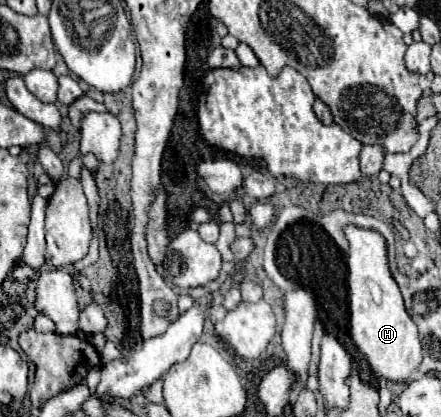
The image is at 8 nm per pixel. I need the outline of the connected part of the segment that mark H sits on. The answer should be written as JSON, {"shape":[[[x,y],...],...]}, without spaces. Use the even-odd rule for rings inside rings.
{"shape":[[[344,227],[350,241],[348,253],[348,295],[352,340],[366,357],[370,373],[376,379],[408,383],[410,375],[422,363],[422,345],[410,315],[406,313],[400,289],[388,271],[384,237],[370,229]]]}

